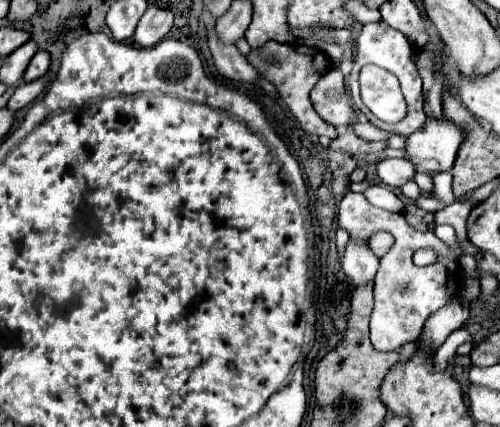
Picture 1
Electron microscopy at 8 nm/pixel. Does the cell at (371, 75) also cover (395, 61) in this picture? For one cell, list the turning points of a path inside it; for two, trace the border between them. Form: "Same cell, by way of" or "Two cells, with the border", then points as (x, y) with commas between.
Two cells, with the border (403, 120), (407, 115), (407, 103), (398, 78), (388, 70), (372, 64), (364, 65), (359, 72)

